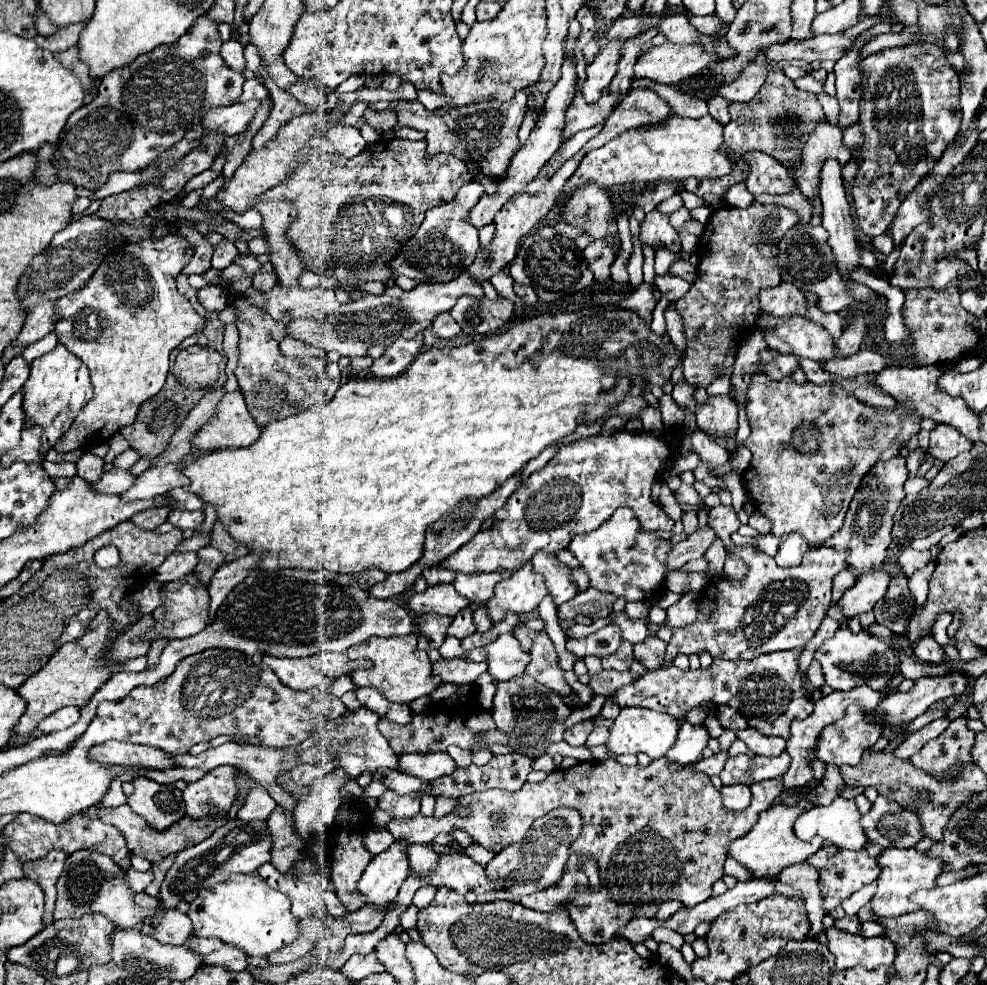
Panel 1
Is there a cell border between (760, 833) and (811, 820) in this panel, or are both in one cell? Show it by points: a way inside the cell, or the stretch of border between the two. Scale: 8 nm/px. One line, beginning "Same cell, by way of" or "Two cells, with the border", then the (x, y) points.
Two cells, with the border (814, 805), (813, 808), (803, 812), (803, 815), (795, 820), (793, 828), (797, 838), (801, 840), (811, 841), (814, 837), (821, 837), (824, 841)

